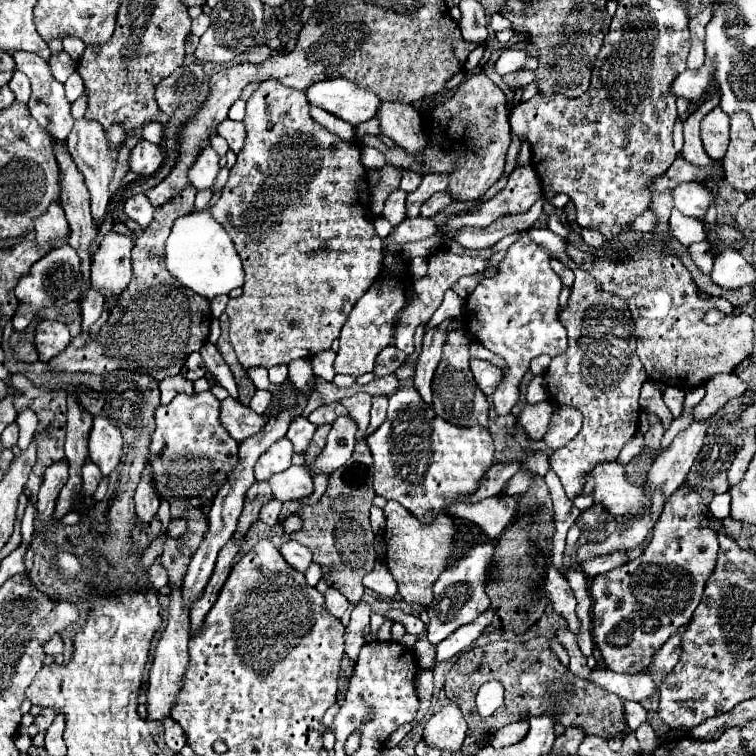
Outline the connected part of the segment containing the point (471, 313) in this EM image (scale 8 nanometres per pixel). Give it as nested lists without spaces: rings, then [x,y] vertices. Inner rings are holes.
[[[523,232],[523,238],[507,250],[505,260],[499,264],[499,274],[483,280],[465,300],[467,332],[487,350],[501,356],[509,366],[509,372],[493,394],[493,406],[499,416],[509,414],[515,406],[519,398],[519,382],[529,370],[531,358],[539,354],[559,356],[567,350],[567,332],[557,320],[559,292],[563,284],[551,270],[549,260],[549,254]]]

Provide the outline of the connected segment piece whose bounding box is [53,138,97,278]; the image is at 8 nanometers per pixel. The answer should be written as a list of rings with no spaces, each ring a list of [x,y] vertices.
[[[53,138],[53,148],[57,154],[57,164],[61,166],[61,204],[65,208],[65,216],[71,228],[71,236],[69,236],[69,246],[73,246],[81,258],[81,270],[83,270],[83,278],[89,278],[89,266],[91,266],[91,258],[89,258],[89,244],[93,242],[93,238],[97,236],[95,224],[93,224],[93,216],[91,216],[91,208],[89,208],[89,190],[85,186],[83,174],[77,170],[65,142],[57,142]]]

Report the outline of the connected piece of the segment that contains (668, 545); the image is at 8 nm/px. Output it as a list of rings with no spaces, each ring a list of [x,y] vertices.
[[[679,488],[663,508],[653,538],[643,554],[615,570],[595,576],[593,590],[593,640],[609,670],[645,674],[653,654],[673,632],[689,624],[701,602],[707,578],[715,568],[719,542],[709,528],[699,494]]]

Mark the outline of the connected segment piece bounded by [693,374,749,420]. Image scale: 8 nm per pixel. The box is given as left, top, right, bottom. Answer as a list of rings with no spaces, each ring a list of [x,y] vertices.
[[[719,374],[717,380],[711,380],[707,386],[707,396],[703,398],[703,402],[695,408],[693,416],[695,420],[703,420],[713,416],[727,400],[739,398],[741,394],[745,394],[745,390],[749,388],[739,376],[735,374]]]

